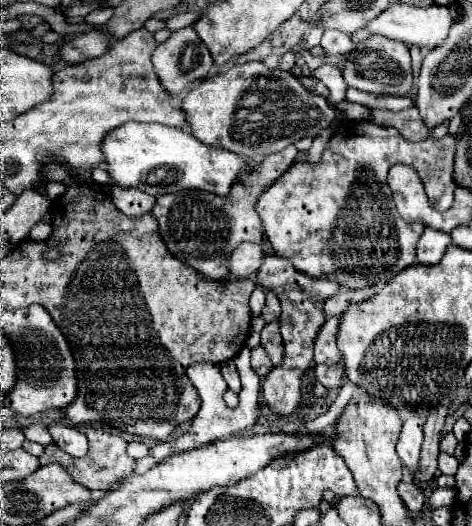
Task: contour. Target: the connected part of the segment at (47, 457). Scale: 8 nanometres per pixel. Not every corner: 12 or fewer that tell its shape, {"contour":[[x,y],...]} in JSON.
{"contour":[[86,429],[84,457],[48,445],[40,465],[60,463],[80,485],[108,491],[134,473],[126,441]]}

